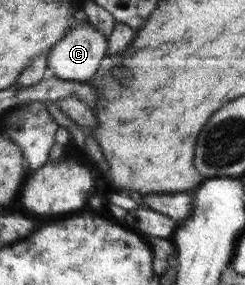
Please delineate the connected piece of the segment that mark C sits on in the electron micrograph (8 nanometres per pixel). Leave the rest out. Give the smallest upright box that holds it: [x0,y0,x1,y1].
[47,23,108,82]

